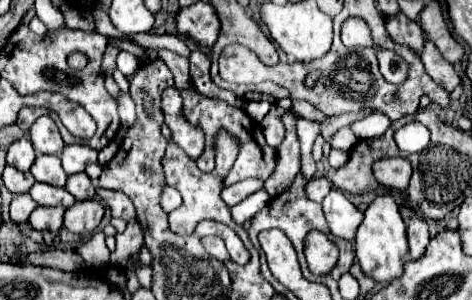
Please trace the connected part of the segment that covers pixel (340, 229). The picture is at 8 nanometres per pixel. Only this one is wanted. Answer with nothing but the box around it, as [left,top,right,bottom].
[323,189,363,241]

